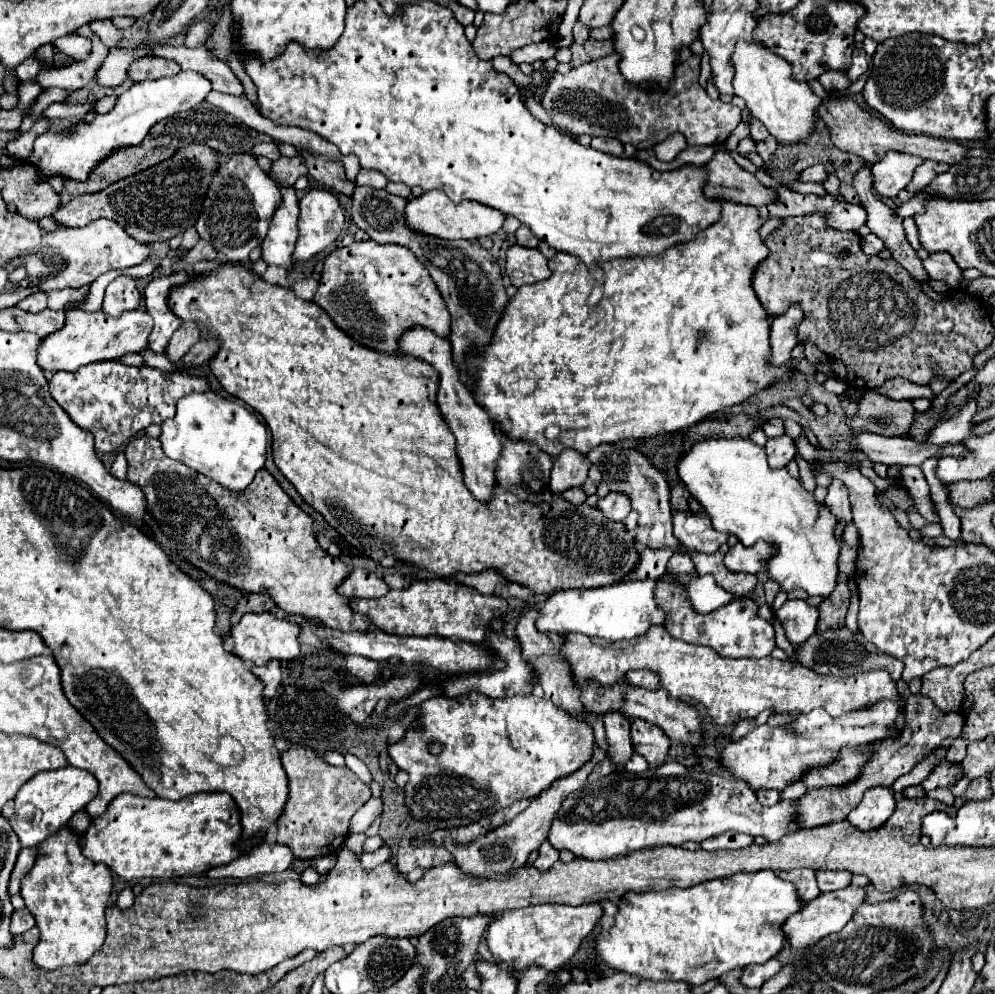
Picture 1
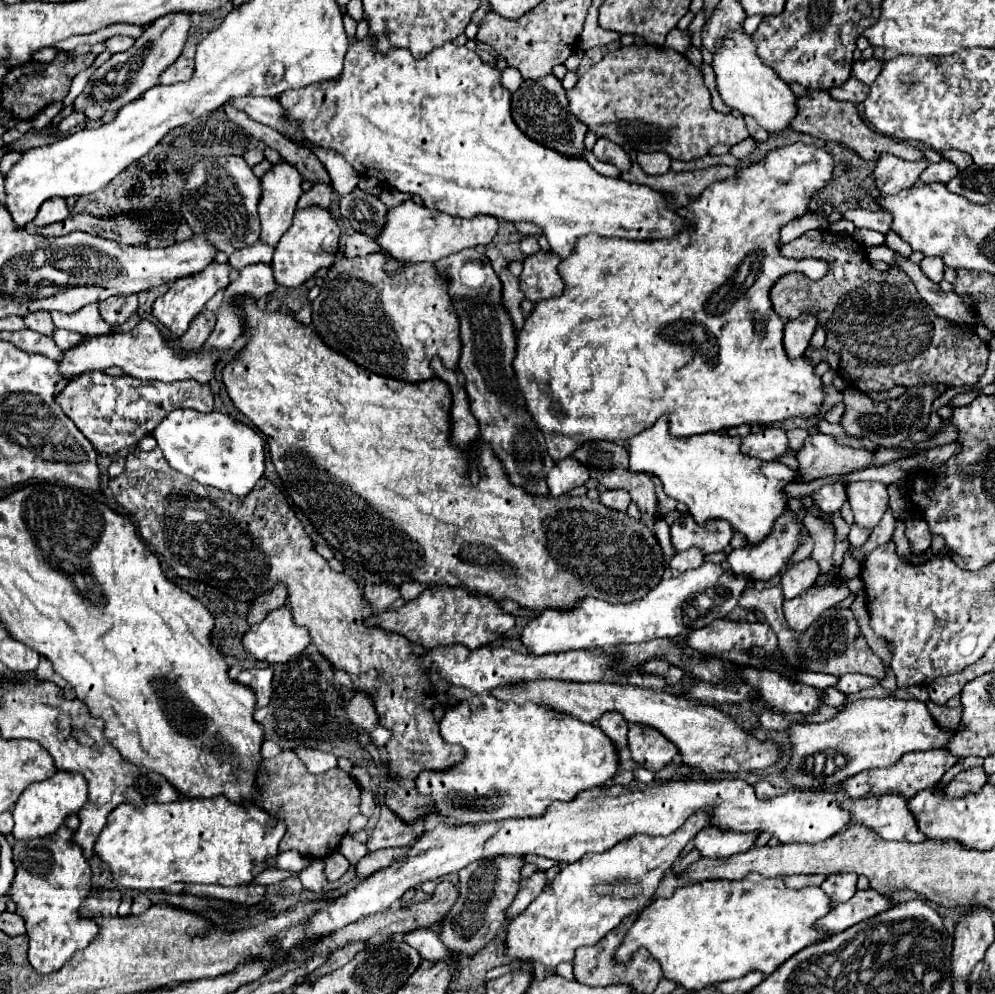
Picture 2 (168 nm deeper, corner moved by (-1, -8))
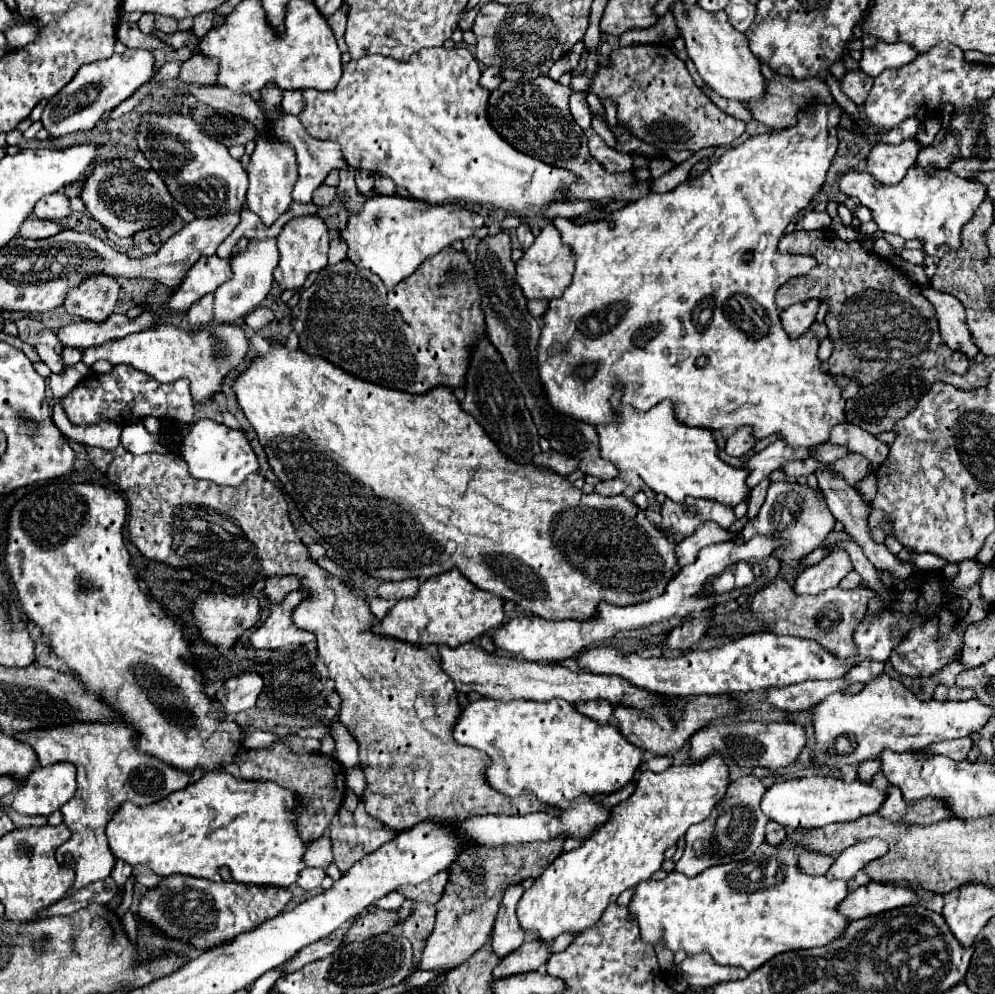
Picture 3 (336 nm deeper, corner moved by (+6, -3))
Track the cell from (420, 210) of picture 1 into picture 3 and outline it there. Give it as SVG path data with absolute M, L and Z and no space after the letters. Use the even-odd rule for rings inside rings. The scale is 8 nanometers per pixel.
M377 195L367 199L359 213L349 215L339 235L347 243L347 261L379 275L385 287L395 287L401 279L413 275L425 259L431 259L457 239L471 237L479 227L475 213L457 203L427 205L399 195Z

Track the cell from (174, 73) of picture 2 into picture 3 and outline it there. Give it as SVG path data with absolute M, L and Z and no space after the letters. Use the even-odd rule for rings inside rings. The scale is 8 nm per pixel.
M195 55L191 59L187 59L181 67L181 75L179 79L189 85L211 85L217 83L217 73L219 73L219 61L215 57L207 57L207 55Z

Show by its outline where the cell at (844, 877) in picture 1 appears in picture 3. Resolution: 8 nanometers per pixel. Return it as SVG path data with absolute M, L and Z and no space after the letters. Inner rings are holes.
M863 839L851 847L847 847L827 871L829 879L845 879L851 881L857 871L861 871L867 863L883 857L887 853L887 843L883 839Z

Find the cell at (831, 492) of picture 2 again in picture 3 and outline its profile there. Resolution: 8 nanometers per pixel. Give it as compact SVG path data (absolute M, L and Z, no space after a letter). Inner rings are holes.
M803 459L803 461L789 461L789 463L785 463L781 469L785 471L785 475L789 475L789 477L807 477L807 475L811 475L811 473L815 473L817 469L821 469L823 467L823 463L819 463L819 461L815 461L815 459Z

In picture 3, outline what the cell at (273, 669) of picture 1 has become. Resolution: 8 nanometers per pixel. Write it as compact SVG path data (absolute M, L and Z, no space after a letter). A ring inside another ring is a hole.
M243 673L239 677L231 677L221 685L221 689L217 691L217 701L223 705L227 715L237 715L255 707L261 687L263 679L257 673Z

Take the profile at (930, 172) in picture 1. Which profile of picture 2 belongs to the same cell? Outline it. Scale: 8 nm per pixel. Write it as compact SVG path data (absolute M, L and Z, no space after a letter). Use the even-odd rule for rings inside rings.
M940 162L940 164L928 164L928 168L920 174L920 180L932 184L932 182L942 182L946 184L958 174L958 168L952 162Z

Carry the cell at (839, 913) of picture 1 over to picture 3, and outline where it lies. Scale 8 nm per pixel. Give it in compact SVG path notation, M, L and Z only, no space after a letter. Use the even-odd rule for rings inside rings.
M871 881L869 885L851 891L849 897L841 903L839 911L845 913L847 919L863 919L915 903L919 903L919 897L909 885L889 885Z

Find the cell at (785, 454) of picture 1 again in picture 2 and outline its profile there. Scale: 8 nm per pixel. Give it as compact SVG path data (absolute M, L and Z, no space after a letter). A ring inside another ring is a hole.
M764 428L758 434L748 434L748 436L742 438L742 452L752 456L752 458L764 460L764 462L774 462L788 452L788 436L782 428Z

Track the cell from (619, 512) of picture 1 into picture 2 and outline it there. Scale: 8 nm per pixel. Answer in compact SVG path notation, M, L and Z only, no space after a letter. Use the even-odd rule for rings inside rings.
M606 490L600 494L600 504L604 504L606 508L618 510L618 512L626 512L630 506L630 496L624 490Z

